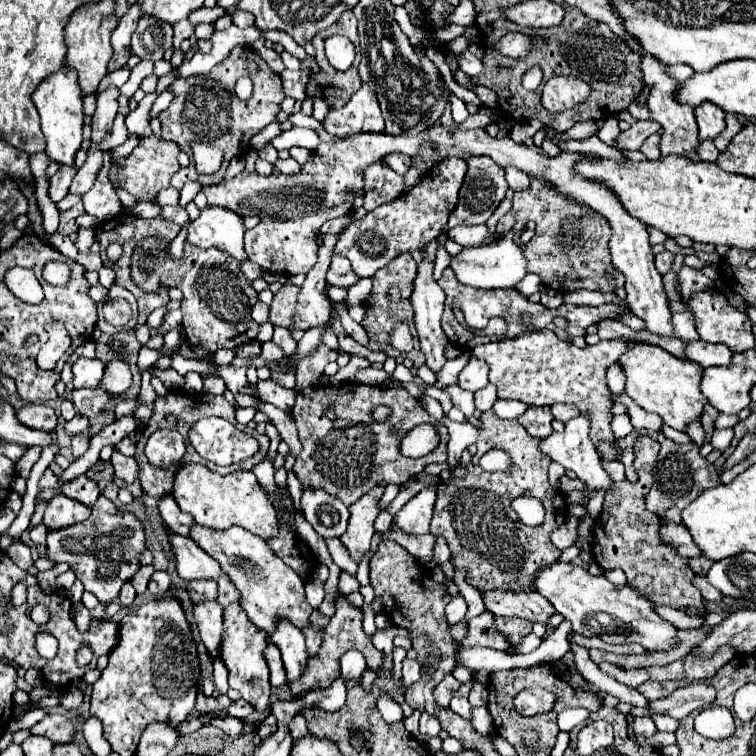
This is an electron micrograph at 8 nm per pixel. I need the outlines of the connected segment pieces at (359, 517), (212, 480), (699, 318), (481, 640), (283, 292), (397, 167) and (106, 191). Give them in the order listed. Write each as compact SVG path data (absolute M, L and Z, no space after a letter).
M380 483L380 487L374 487L372 491L362 495L360 501L356 501L354 505L350 505L348 529L340 537L340 541L344 543L344 547L348 549L350 557L356 563L370 549L370 541L372 541L372 535L374 535L374 519L380 513L376 503L382 497L382 491L384 491L384 483Z
M186 463L174 477L174 491L172 491L178 507L190 513L198 525L210 529L228 529L228 527L244 527L258 535L260 539L268 541L270 537L278 535L280 523L276 517L276 509L268 501L266 491L260 487L252 471L238 471L230 475L218 475L204 465Z
M714 289L692 293L690 299L688 299L688 311L692 311L692 315L696 319L696 331L698 331L700 339L710 341L710 343L724 343L734 353L746 351L746 349L754 347L754 335L750 331L750 319L748 319L748 315L746 313L738 313L728 303L728 299L722 293L714 291Z
M484 611L482 615L474 617L468 621L468 635L462 641L462 647L470 649L474 645L484 645L490 649L506 649L506 637L496 631L494 627L494 617L490 611Z
M286 283L276 295L274 301L270 303L270 323L278 327L290 329L294 325L296 317L296 305L298 305L298 293L300 287Z
M390 153L384 157L384 161L388 163L388 167L392 167L398 175L406 175L412 167L412 159L408 155L402 155L402 153Z
M105 151L103 155L103 167L94 183L94 187L84 195L84 209L86 213L94 215L98 221L108 221L108 219L114 219L120 209L122 209L122 203L120 199L116 197L116 191L110 183L108 178L108 172L111 168L110 151Z

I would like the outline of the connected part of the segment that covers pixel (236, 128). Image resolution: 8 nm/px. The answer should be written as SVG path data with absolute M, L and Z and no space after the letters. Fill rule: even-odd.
M234 47L232 53L230 53L230 57L228 57L226 61L218 63L218 65L216 65L210 73L206 73L206 75L194 75L194 77L186 77L186 79L176 79L176 81L172 83L172 91L176 93L176 99L170 103L168 109L164 109L164 111L160 113L162 137L164 137L166 141L176 141L178 147L190 155L190 165L184 167L184 169L180 169L180 171L172 177L172 183L170 183L170 185L176 187L176 189L182 189L184 183L190 181L190 179L202 181L202 175L198 175L198 171L196 171L196 167L194 167L194 163L192 163L192 161L194 161L194 159L192 159L192 149L190 149L190 143L192 143L192 141L204 141L204 143L216 145L216 147L220 147L220 149L224 151L224 161L222 161L222 167L220 167L220 171L218 171L218 173L222 173L222 171L226 171L226 167L228 167L228 163L230 163L232 157L236 157L236 155L246 155L246 153L248 153L248 141L250 141L258 131L262 131L262 129L268 127L272 121L276 121L278 113L282 111L280 105L282 105L282 101L284 101L284 97L286 97L286 95L284 95L284 89L282 89L282 79L280 79L280 75L274 73L274 71L266 65L266 61L264 61L254 49L248 51L248 47ZM244 75L254 81L254 95L252 95L248 101L240 101L240 99L236 97L236 93L234 93L234 83L238 81L238 77L244 77Z

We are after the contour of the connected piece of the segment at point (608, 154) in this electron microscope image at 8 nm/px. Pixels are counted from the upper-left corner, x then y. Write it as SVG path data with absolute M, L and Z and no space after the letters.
M594 133L586 139L566 139L566 141L558 141L556 143L560 147L560 151L582 151L582 153L590 153L590 155L596 155L596 157L604 157L604 159L610 159L610 161L616 161L616 163L626 163L626 155L620 153L618 149L606 145L600 141L600 137Z

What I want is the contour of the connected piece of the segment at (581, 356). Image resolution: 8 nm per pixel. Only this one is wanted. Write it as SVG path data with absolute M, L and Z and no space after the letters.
M526 331L514 339L492 341L472 349L472 355L484 359L490 367L490 383L498 387L500 399L516 399L528 407L554 405L554 403L574 403L580 413L590 413L590 439L600 443L600 439L614 439L610 429L610 391L606 385L606 367L618 361L630 347L630 343L640 343L638 339L612 339L600 341L586 349L578 349L572 343L560 341L554 331Z

